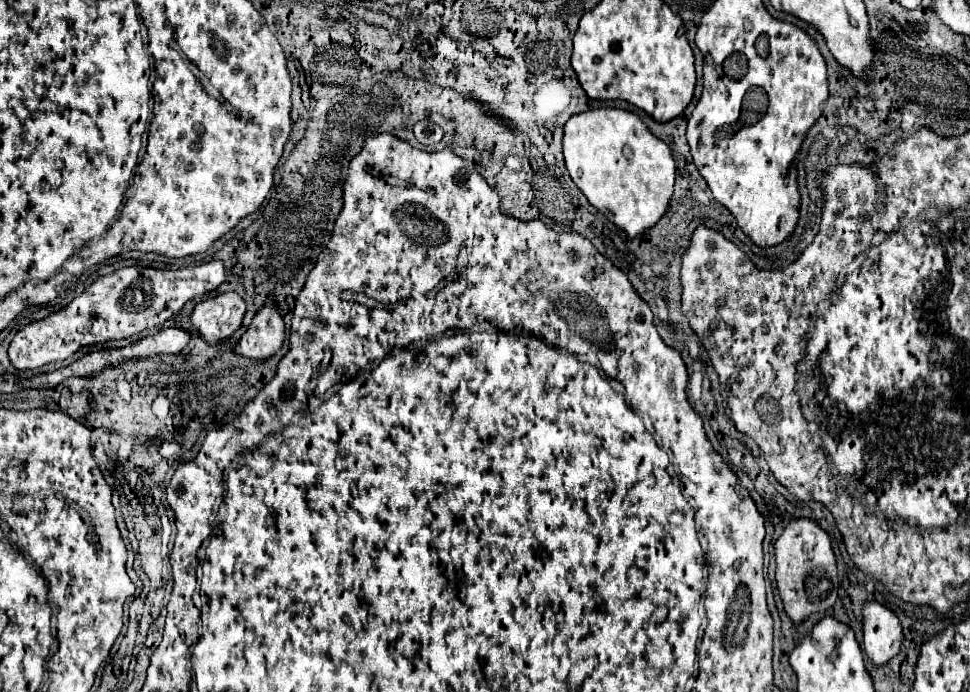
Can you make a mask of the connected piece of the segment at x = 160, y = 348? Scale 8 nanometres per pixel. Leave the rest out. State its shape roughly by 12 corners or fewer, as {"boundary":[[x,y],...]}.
{"boundary":[[167,328],[135,346],[139,358],[179,354],[189,334]]}

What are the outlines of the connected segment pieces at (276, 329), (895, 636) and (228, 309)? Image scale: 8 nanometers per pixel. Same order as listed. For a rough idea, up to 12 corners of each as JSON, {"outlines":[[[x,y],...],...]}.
{"outlines":[[[273,298],[233,352],[263,362],[281,352],[283,318]],[[867,600],[863,648],[875,666],[901,650],[893,610]],[[237,292],[195,304],[189,320],[209,344],[231,338],[245,316]]]}

